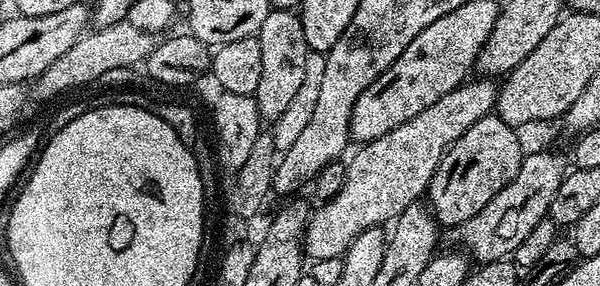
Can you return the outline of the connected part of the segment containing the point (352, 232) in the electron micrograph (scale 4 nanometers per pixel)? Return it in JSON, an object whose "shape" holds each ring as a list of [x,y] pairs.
{"shape":[[[489,78],[476,79],[461,84],[451,90],[451,94],[443,94],[439,102],[419,110],[411,122],[403,122],[403,126],[395,126],[395,130],[383,134],[383,138],[375,138],[370,144],[362,144],[356,149],[358,152],[354,154],[353,161],[348,161],[341,189],[329,200],[318,203],[318,208],[316,205],[312,209],[309,222],[305,225],[303,252],[310,261],[344,256],[351,242],[355,242],[363,230],[381,228],[384,220],[396,221],[400,212],[418,203],[428,193],[431,178],[444,158],[445,151],[463,134],[467,134],[467,130],[479,122],[479,118],[490,115],[496,109],[498,85]]]}

